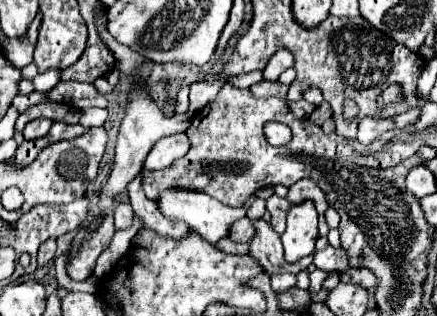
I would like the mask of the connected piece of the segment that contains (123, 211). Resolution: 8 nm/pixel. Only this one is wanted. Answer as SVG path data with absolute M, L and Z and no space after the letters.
M119 202L119 206L115 206L115 228L127 228L133 220L133 208L129 206L129 202Z

